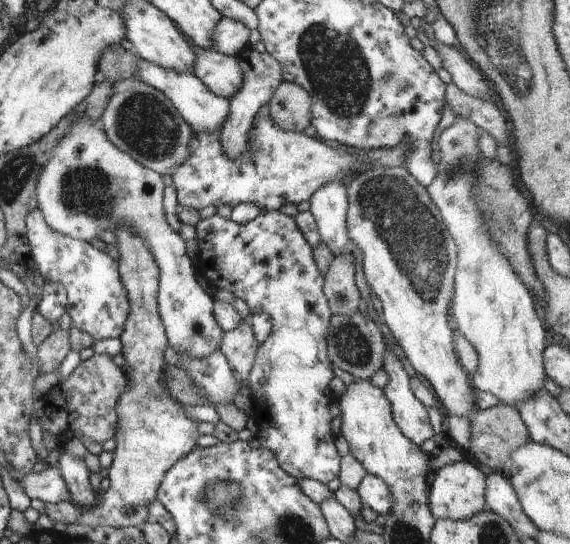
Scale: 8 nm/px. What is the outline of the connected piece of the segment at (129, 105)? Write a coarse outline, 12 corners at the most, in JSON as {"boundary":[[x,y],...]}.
{"boundary":[[113,83],[101,116],[108,140],[171,175],[192,129],[160,90]]}

